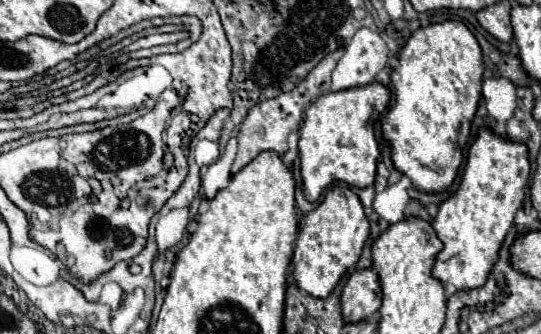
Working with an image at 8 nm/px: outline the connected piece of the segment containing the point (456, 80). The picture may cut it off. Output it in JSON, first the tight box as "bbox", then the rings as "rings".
{"bbox":[382,21,484,193],"rings":[[[442,21],[420,27],[402,47],[398,55],[398,69],[392,71],[396,103],[382,119],[382,133],[392,143],[394,167],[408,175],[414,187],[438,193],[452,185],[462,163],[462,151],[470,137],[470,123],[482,95],[482,75],[484,63],[480,45],[462,21]]]}

